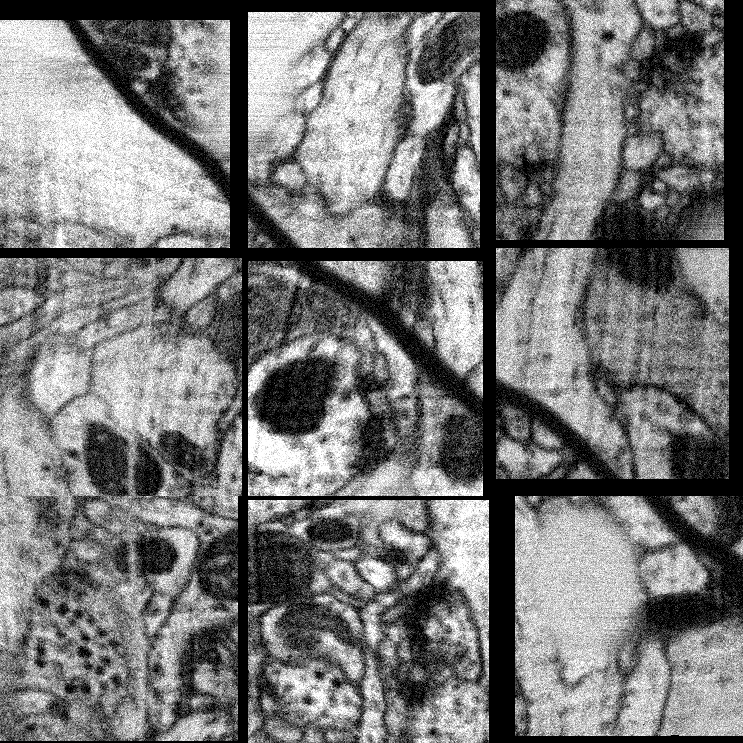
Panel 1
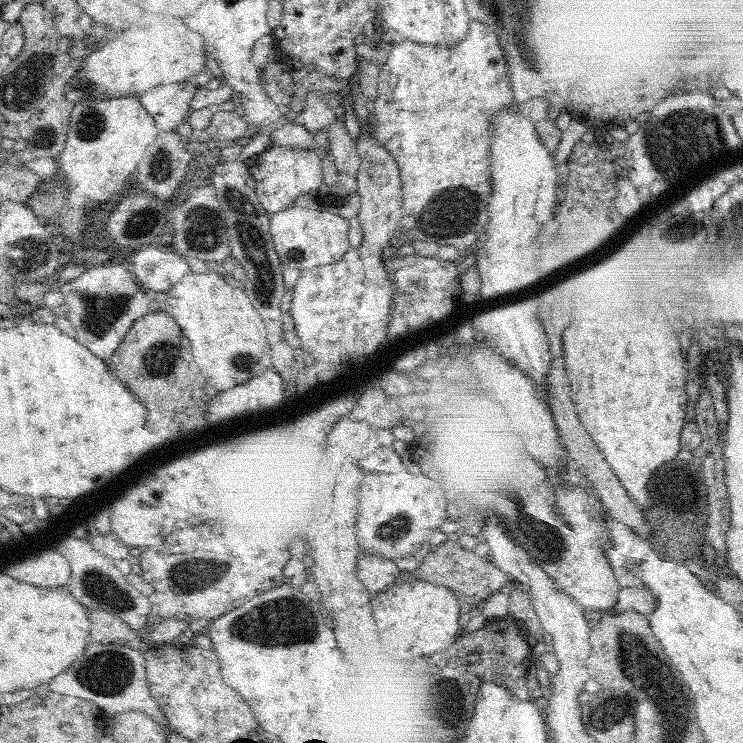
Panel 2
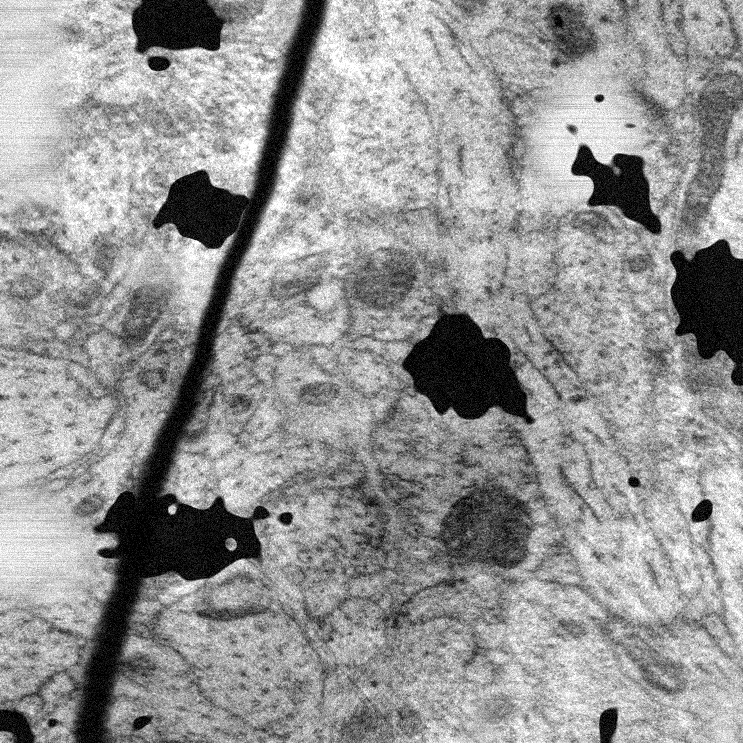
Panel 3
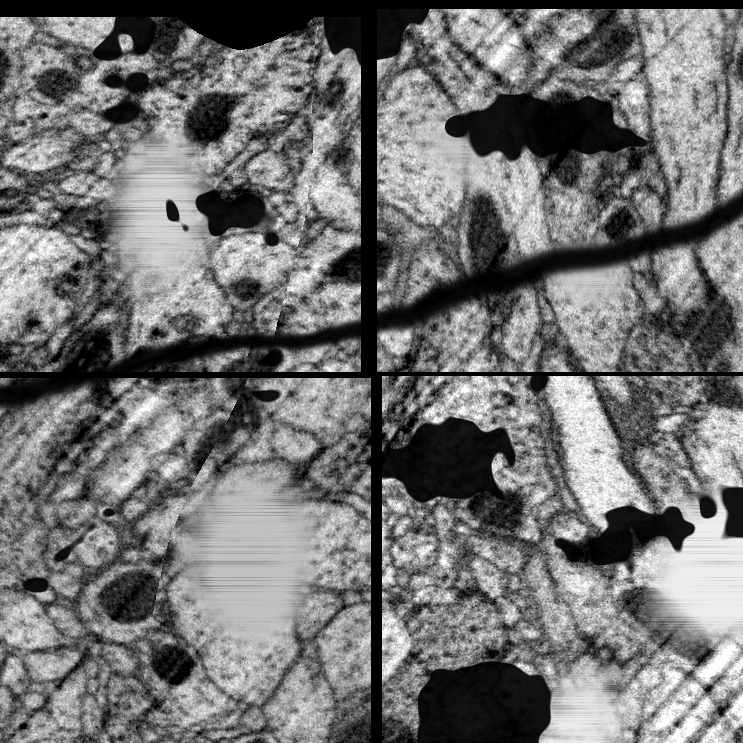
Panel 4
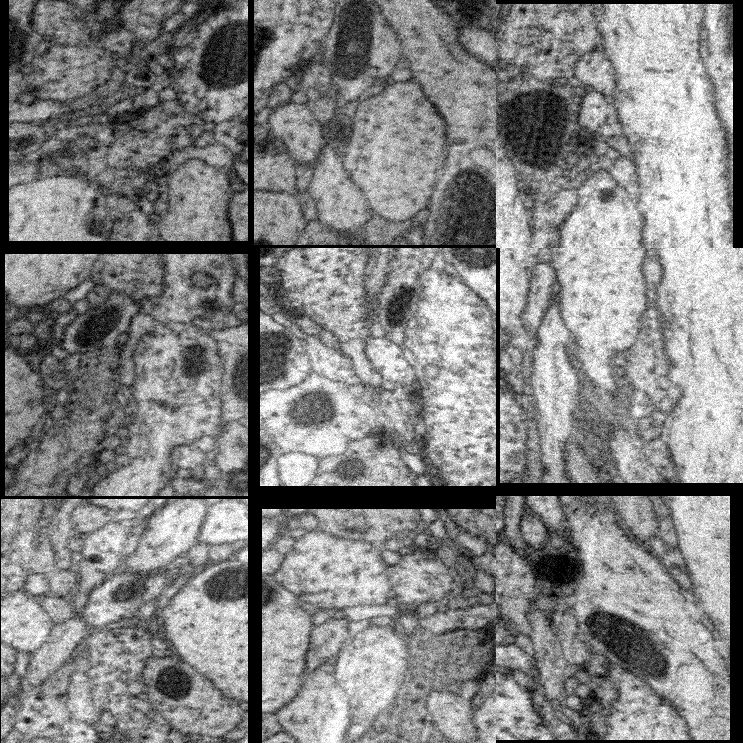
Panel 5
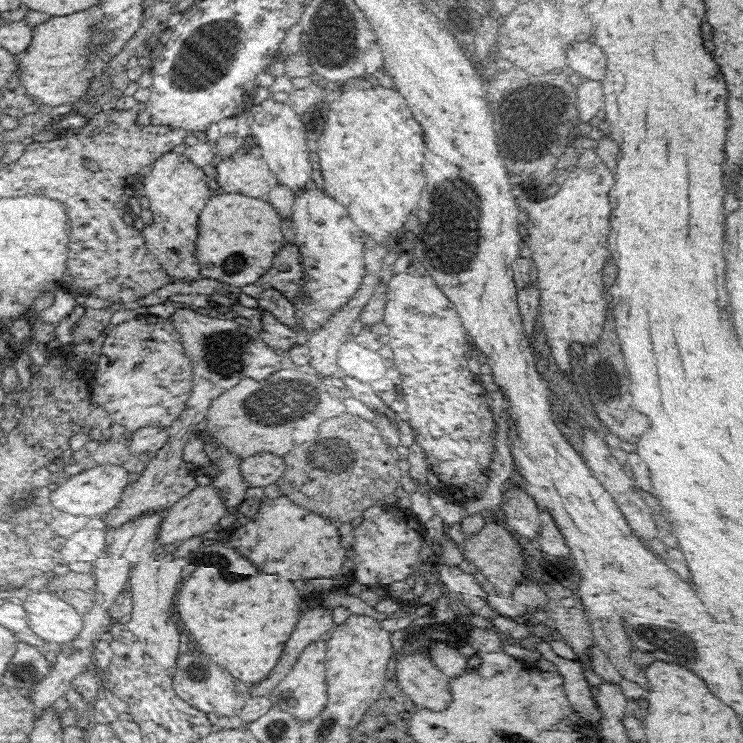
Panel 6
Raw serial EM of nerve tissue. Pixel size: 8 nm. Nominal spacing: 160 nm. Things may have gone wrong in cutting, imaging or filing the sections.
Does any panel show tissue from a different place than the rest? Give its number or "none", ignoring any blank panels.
1

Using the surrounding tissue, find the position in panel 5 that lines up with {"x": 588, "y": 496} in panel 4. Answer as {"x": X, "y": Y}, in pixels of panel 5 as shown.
{"x": 562, "y": 515}

